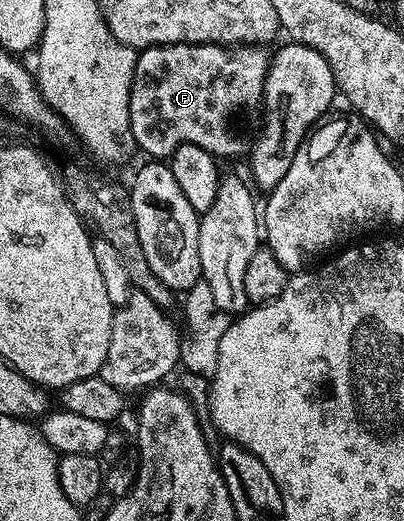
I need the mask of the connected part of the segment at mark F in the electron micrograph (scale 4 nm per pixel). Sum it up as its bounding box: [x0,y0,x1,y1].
[129,45,271,159]

